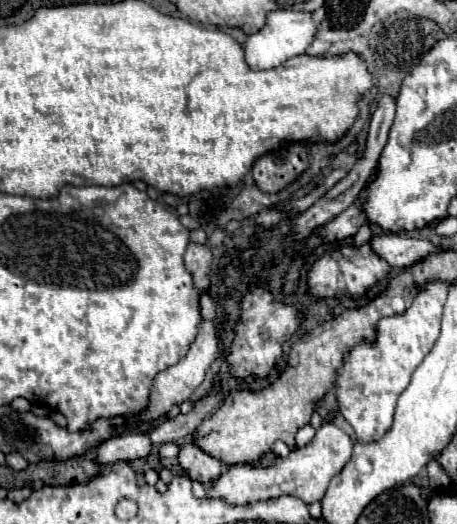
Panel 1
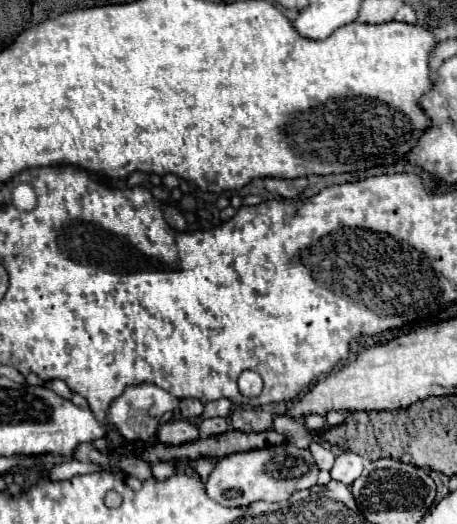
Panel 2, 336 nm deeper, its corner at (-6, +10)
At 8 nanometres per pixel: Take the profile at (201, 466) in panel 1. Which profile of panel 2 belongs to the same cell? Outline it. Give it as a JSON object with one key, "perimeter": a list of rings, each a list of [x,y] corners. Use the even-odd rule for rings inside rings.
{"perimeter":[[[214,417],[214,419],[204,419],[202,425],[200,425],[200,433],[204,437],[210,437],[210,435],[220,435],[220,433],[226,433],[228,431],[228,423],[224,417]]]}

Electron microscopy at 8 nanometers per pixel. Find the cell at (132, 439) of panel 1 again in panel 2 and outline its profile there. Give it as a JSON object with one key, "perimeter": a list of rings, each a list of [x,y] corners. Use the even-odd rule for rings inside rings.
{"perimeter":[[[186,419],[168,421],[156,433],[156,439],[164,445],[182,445],[184,441],[196,441],[198,437],[200,437],[198,429]]]}

